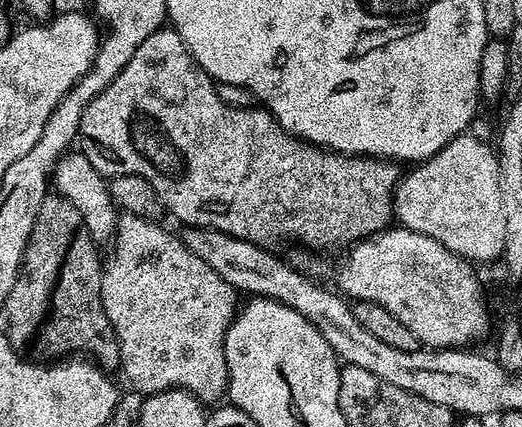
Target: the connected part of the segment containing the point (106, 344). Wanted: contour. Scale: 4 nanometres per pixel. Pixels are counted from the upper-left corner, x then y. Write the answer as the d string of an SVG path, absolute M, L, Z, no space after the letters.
M82 229L75 233L71 241L65 260L61 266L61 272L54 285L52 299L49 302L49 312L35 336L35 346L45 351L50 347L53 351L73 351L69 353L80 353L96 363L106 373L116 372L121 365L121 350L117 344L115 333L111 329L111 321L107 321L107 313L103 309L101 300L101 268L103 266L103 255L99 250L98 243L91 238L89 232Z

